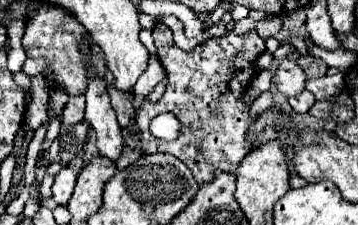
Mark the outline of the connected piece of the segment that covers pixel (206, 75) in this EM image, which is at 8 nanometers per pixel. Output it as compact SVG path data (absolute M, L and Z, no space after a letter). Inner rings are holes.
M157 24L153 28L153 38L157 56L167 74L167 90L155 104L143 100L143 104L135 110L139 132L121 130L125 144L141 148L143 154L169 152L177 156L189 166L197 182L209 182L213 172L219 168L225 172L235 172L241 158L245 158L245 154L251 150L247 130L251 128L253 118L249 114L251 102L245 102L245 94L251 80L257 76L257 58L265 52L265 40L257 34L257 30L249 30L247 34L227 30L225 36L209 38L185 52L177 48L173 42L173 32L165 24ZM159 110L169 110L179 118L181 134L175 142L159 140L149 132L149 122L159 114Z

